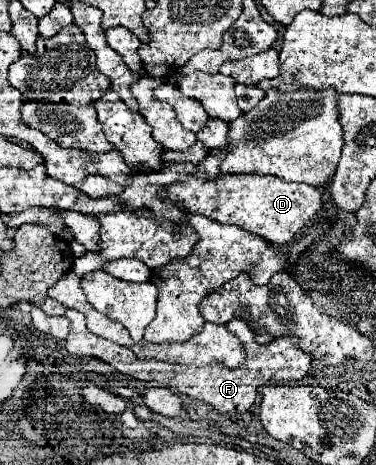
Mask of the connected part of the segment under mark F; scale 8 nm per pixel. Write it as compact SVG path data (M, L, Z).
M67 309L65 317L71 321L71 331L65 341L65 347L71 355L97 357L97 359L113 365L121 373L129 373L131 377L141 379L141 381L159 381L159 383L163 383L163 387L169 387L175 393L183 393L193 399L199 399L199 401L215 407L221 413L247 411L253 405L257 389L261 385L283 385L289 381L299 381L309 373L311 361L313 361L311 355L307 355L305 351L299 351L299 347L295 347L295 339L283 337L283 339L275 339L269 345L255 343L253 331L249 329L249 325L243 319L231 319L231 323L227 323L227 329L239 337L239 341L245 349L243 367L229 369L229 367L223 367L223 363L173 365L173 363L165 363L165 361L157 361L157 359L139 359L139 357L135 357L135 353L131 353L131 349L127 349L123 345L115 345L113 341L107 341L103 337L89 333L85 329L85 317L79 311Z

